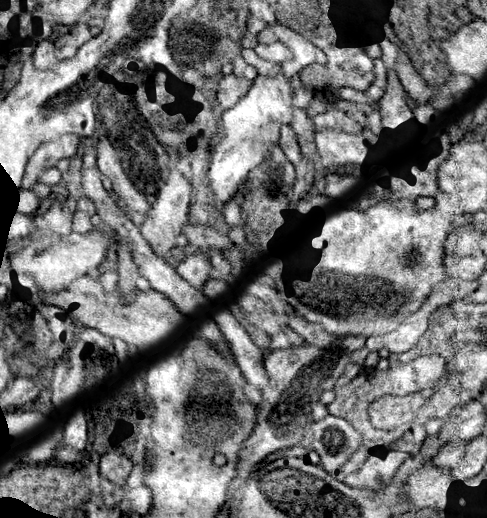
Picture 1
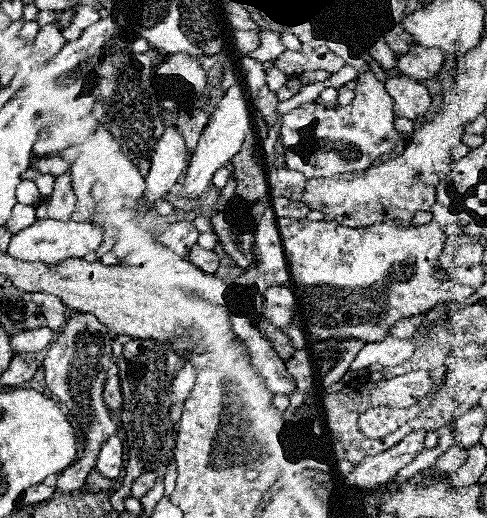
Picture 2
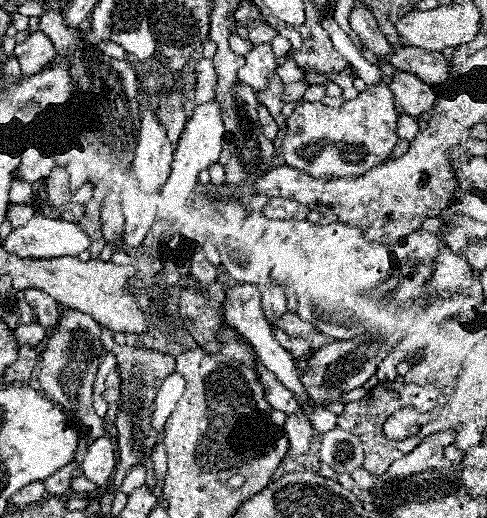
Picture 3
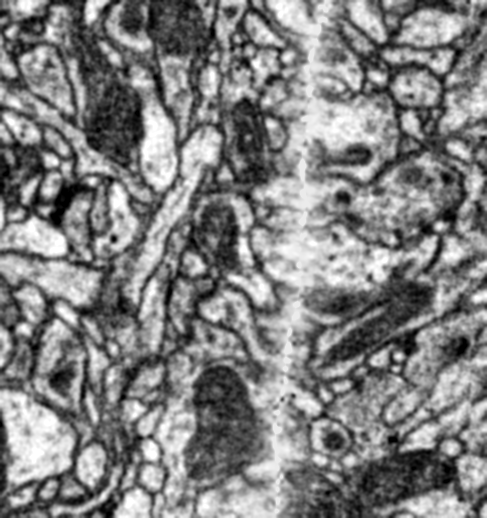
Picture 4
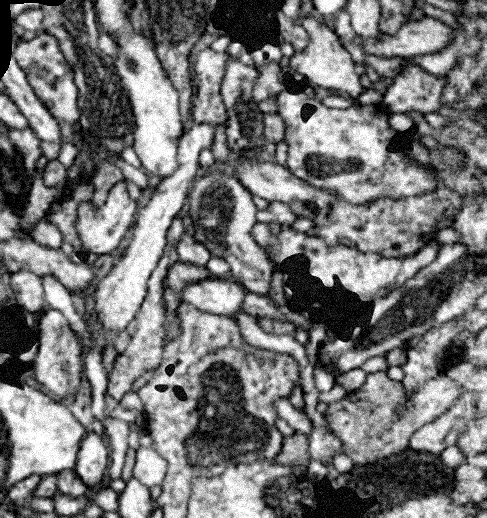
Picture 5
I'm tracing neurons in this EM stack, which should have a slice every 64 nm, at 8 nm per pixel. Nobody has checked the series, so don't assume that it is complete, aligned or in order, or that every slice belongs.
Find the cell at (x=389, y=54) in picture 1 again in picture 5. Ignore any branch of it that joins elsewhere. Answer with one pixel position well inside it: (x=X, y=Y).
(x=355, y=151)

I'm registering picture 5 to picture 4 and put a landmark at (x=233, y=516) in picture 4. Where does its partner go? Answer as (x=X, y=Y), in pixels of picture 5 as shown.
(x=233, y=509)

